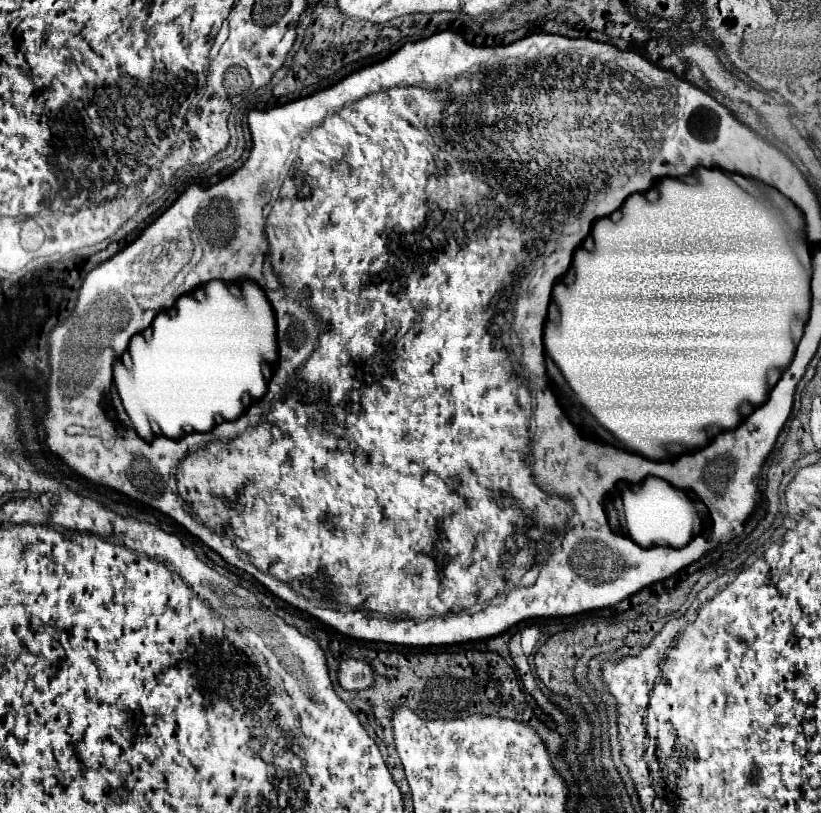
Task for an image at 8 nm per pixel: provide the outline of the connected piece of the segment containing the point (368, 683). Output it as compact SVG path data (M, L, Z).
M348 658L340 664L340 684L346 690L366 690L374 684L374 670L364 660Z

